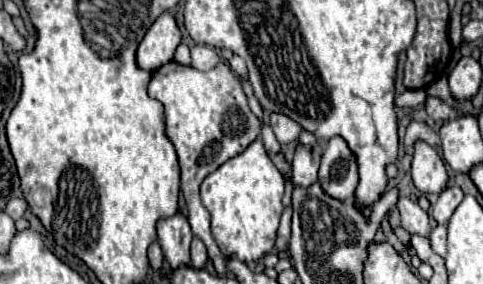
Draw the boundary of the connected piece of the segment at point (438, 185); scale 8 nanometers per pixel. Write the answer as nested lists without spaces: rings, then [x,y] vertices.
[[[422,140],[414,144],[412,180],[422,194],[430,194],[430,192],[440,194],[448,182],[444,160],[438,156],[438,152],[430,144]]]

